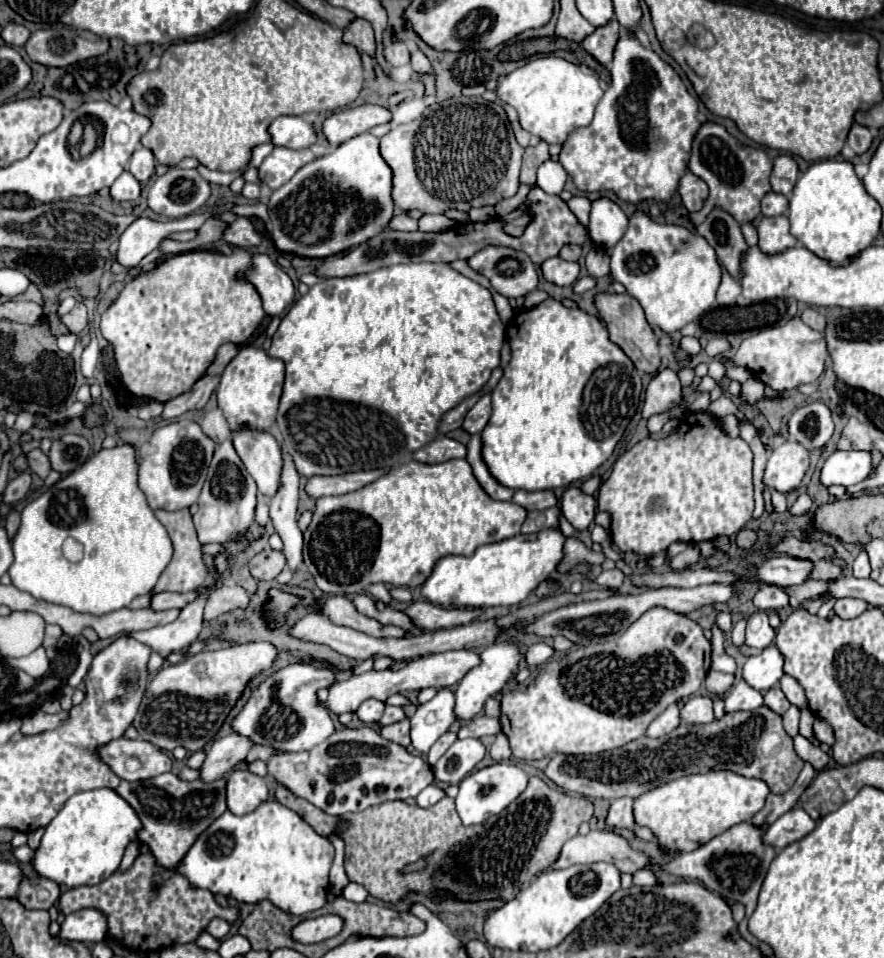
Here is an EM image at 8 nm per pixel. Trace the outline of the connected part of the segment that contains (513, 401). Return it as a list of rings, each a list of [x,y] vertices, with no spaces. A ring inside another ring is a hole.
[[[557,299],[521,311],[507,335],[511,361],[493,389],[493,413],[481,433],[481,455],[489,473],[509,489],[559,489],[589,477],[615,449],[641,395],[641,375],[633,361],[609,339],[605,325],[581,309],[565,307]]]

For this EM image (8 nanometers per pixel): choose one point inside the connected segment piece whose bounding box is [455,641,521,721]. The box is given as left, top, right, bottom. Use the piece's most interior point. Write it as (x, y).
(499, 661)

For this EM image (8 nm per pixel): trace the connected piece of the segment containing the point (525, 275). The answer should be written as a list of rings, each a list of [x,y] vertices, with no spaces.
[[[485,247],[467,263],[477,273],[485,275],[493,289],[503,297],[525,297],[537,289],[539,283],[531,259],[525,253],[509,247]]]

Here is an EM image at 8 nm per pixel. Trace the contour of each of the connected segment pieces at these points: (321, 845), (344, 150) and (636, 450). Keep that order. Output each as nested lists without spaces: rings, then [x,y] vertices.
[[[275,799],[261,803],[247,815],[225,811],[195,841],[181,861],[181,875],[195,887],[221,893],[239,903],[271,901],[285,913],[303,915],[323,907],[329,889],[329,869],[335,847],[319,835],[303,817]]]
[[[361,133],[341,143],[327,155],[301,167],[289,183],[275,189],[269,203],[269,219],[273,223],[271,239],[279,251],[301,257],[329,257],[337,255],[353,245],[365,243],[375,233],[381,233],[393,215],[391,193],[391,169],[379,155],[379,139],[371,133]]]
[[[707,411],[689,413],[667,437],[641,439],[615,461],[609,479],[599,489],[597,505],[601,511],[611,513],[613,543],[623,553],[635,551],[639,557],[649,557],[665,551],[673,541],[697,543],[737,535],[755,509],[751,469],[753,451],[747,441],[725,433],[719,421]]]

